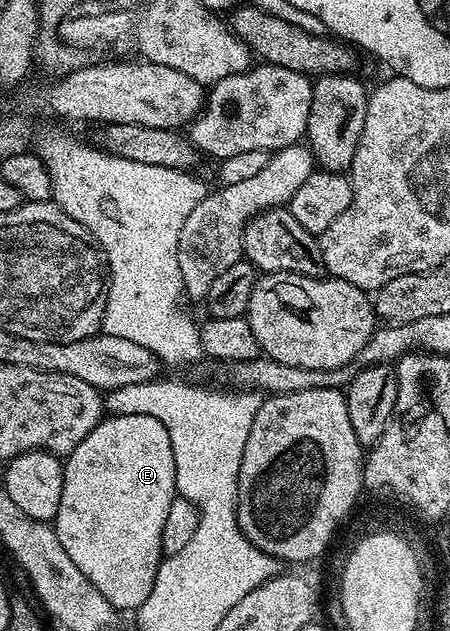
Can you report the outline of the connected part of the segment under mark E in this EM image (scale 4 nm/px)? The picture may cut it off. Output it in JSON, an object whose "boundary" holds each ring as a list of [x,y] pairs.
{"boundary":[[[148,414],[111,415],[109,418],[103,418],[92,430],[92,434],[88,434],[88,438],[84,438],[84,442],[80,442],[80,446],[76,446],[76,450],[72,450],[70,455],[65,457],[64,467],[66,469],[64,494],[60,494],[60,510],[52,522],[54,533],[60,538],[60,546],[64,546],[64,550],[68,550],[68,558],[72,558],[72,562],[76,562],[76,566],[80,566],[84,578],[88,578],[88,582],[92,582],[92,586],[96,586],[96,590],[100,590],[100,594],[104,594],[104,598],[115,610],[122,610],[122,608],[138,609],[144,602],[144,598],[148,598],[148,594],[152,594],[158,566],[164,559],[162,555],[164,522],[168,518],[168,506],[172,506],[172,502],[176,498],[174,486],[176,466],[174,465],[174,451],[172,450],[172,442],[168,438],[168,430],[164,430],[162,423]]]}

